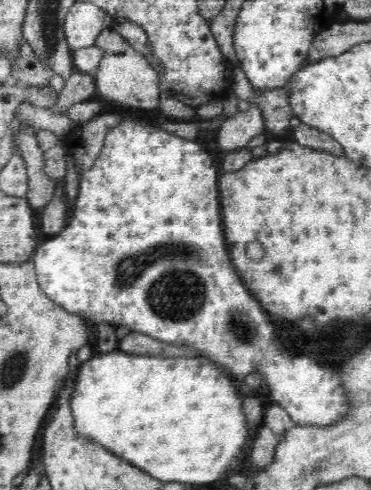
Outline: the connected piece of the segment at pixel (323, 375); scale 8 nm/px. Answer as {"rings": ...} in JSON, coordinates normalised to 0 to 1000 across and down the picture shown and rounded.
{"rings":[[[342,243],[318,247],[305,261],[286,269],[275,288],[272,312],[253,327],[251,341],[235,345],[216,357],[210,378],[213,402],[208,418],[191,435],[197,447],[178,447],[167,469],[148,478],[148,484],[121,490],[89,520],[94,561],[116,598],[132,606],[137,616],[148,616],[178,639],[240,651],[245,659],[310,659],[310,663],[348,663],[369,680],[396,682],[418,692],[439,694],[472,706],[499,706],[536,712],[547,731],[574,741],[590,741],[617,765],[633,773],[655,773],[695,761],[714,765],[725,773],[730,790],[730,814],[747,818],[795,865],[892,865],[903,855],[914,855],[919,839],[930,835],[930,814],[919,814],[922,790],[908,790],[908,753],[887,753],[881,745],[860,745],[846,733],[833,729],[784,729],[755,702],[741,696],[736,684],[736,663],[725,647],[714,643],[714,633],[698,627],[695,614],[682,614],[677,596],[650,578],[655,573],[633,549],[623,545],[623,529],[606,504],[606,484],[601,484],[601,463],[596,463],[596,427],[590,427],[590,406],[585,406],[585,341],[574,337],[574,324],[563,320],[558,308],[542,304],[526,286],[499,284],[477,273],[434,265],[415,251],[388,253],[375,247]]]}

